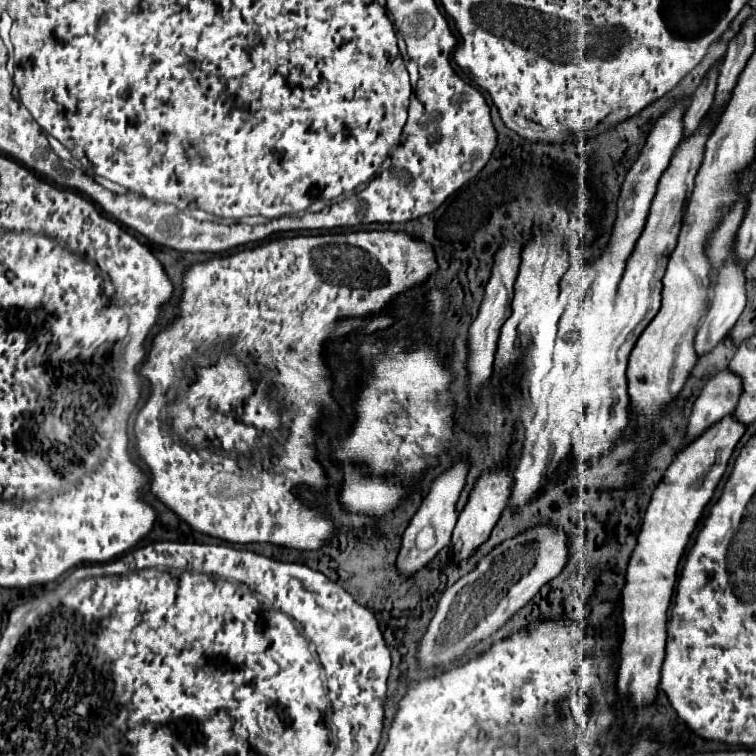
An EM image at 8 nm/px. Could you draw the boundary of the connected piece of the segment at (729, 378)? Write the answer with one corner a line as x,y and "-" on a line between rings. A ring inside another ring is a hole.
731,371
717,373
703,387
699,399
693,405
687,435
685,435
683,443
681,443
681,447
695,441
703,431
707,431
719,419
731,415
733,409
737,407
741,391
743,391
741,389
741,379
737,375
733,375

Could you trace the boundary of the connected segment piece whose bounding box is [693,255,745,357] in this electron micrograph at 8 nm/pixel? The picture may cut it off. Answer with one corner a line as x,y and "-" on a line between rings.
733,255
717,275
713,287
711,307
701,321
701,327
695,335
695,353
697,357
707,355
735,325
745,307
745,275
741,267
735,265

